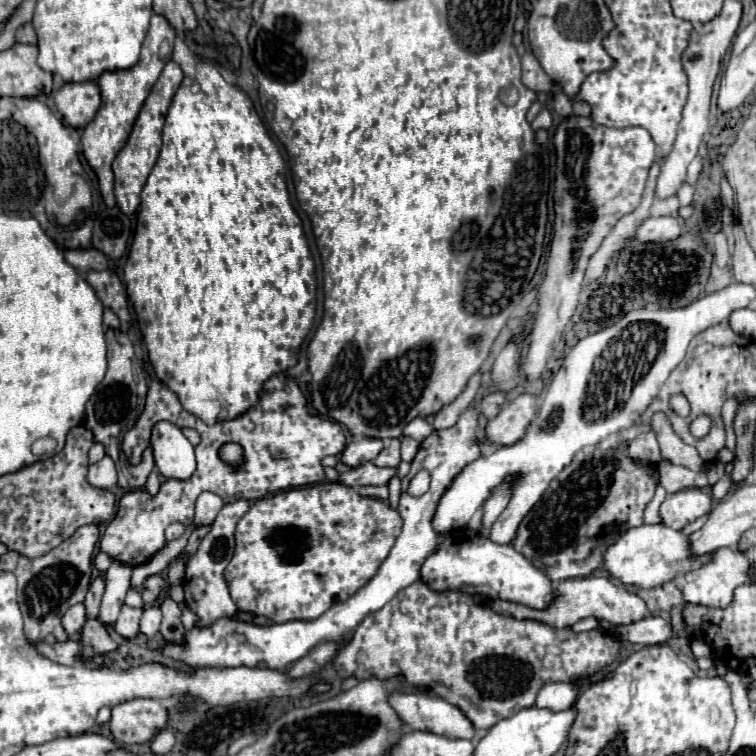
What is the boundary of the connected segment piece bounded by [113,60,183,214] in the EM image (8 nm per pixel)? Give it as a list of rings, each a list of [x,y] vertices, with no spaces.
[[[169,60],[159,76],[159,80],[155,82],[155,86],[151,88],[139,116],[137,116],[137,122],[133,126],[133,132],[129,136],[129,140],[125,142],[125,146],[121,148],[121,152],[115,156],[113,160],[113,174],[115,174],[115,198],[117,198],[117,206],[121,208],[121,211],[125,214],[133,214],[139,208],[139,194],[145,186],[145,180],[159,156],[159,150],[161,150],[161,128],[163,128],[163,122],[165,122],[165,114],[167,114],[167,108],[171,104],[171,98],[175,94],[175,90],[179,88],[183,80],[183,72],[181,72],[181,66],[173,60]]]

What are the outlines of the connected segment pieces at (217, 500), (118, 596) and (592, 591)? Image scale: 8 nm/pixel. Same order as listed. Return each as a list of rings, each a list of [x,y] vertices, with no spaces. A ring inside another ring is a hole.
[[[203,492],[195,504],[195,526],[211,524],[223,506],[225,502],[221,496],[215,496],[213,492]]]
[[[113,560],[105,572],[105,594],[101,600],[101,620],[105,624],[113,624],[117,620],[125,594],[131,588],[131,572],[133,568],[129,564],[117,560]]]
[[[603,576],[563,580],[557,584],[557,592],[559,592],[559,600],[555,600],[555,604],[551,604],[551,608],[547,608],[547,612],[535,612],[533,608],[523,608],[521,604],[505,602],[505,600],[495,600],[493,608],[495,608],[495,612],[513,614],[519,620],[529,618],[529,620],[551,624],[555,628],[567,628],[567,626],[571,626],[583,618],[589,618],[589,616],[597,618],[599,622],[623,626],[623,624],[633,624],[633,622],[645,618],[645,614],[647,614],[647,604],[641,596],[637,596],[635,592],[629,592],[623,584],[617,584],[611,578],[603,578]]]

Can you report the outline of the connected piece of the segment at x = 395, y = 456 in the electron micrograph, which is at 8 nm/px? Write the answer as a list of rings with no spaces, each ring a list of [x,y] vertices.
[[[391,440],[381,450],[381,454],[373,460],[373,464],[379,466],[379,468],[397,468],[399,462],[401,462],[401,456],[399,456],[399,440]]]

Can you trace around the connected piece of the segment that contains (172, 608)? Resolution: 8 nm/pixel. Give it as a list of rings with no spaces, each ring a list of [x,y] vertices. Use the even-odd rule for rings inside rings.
[[[165,596],[165,600],[161,602],[161,610],[163,610],[163,620],[161,620],[161,636],[167,644],[177,644],[177,646],[183,646],[185,644],[185,628],[179,620],[181,616],[181,610],[179,606],[169,598]]]

